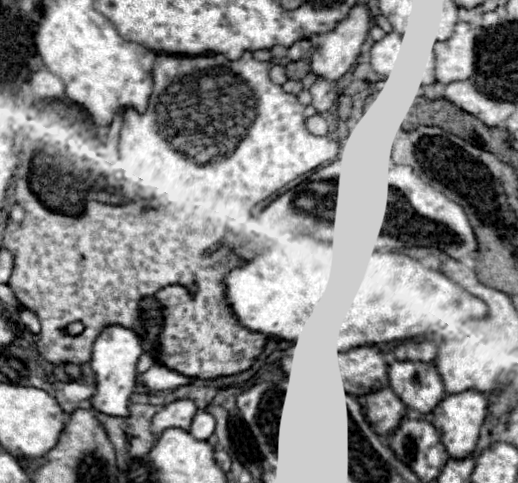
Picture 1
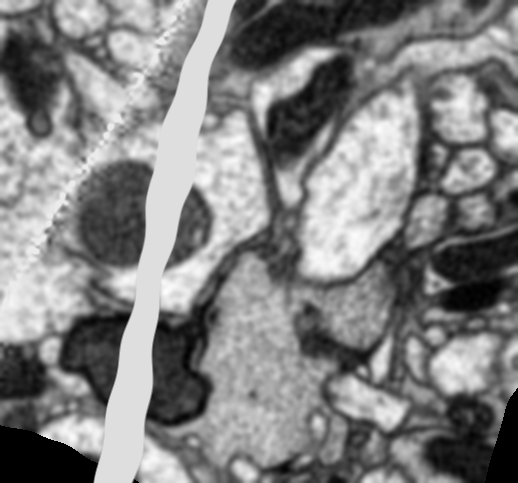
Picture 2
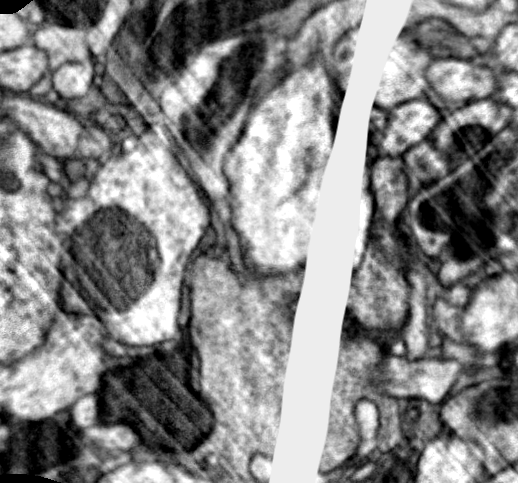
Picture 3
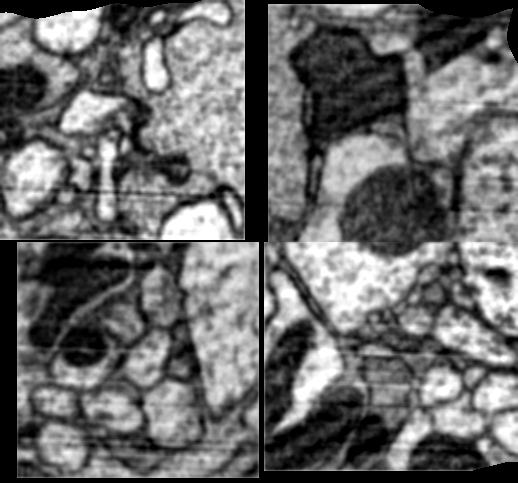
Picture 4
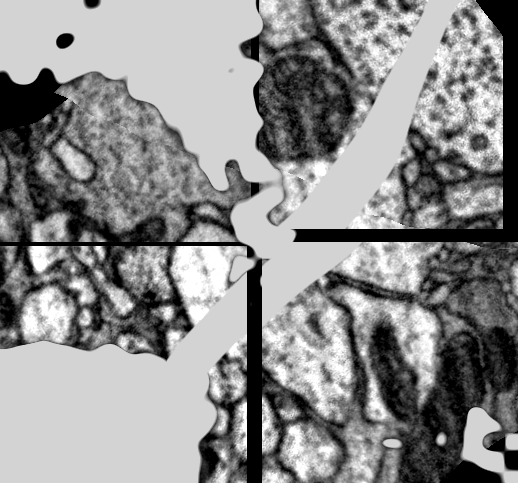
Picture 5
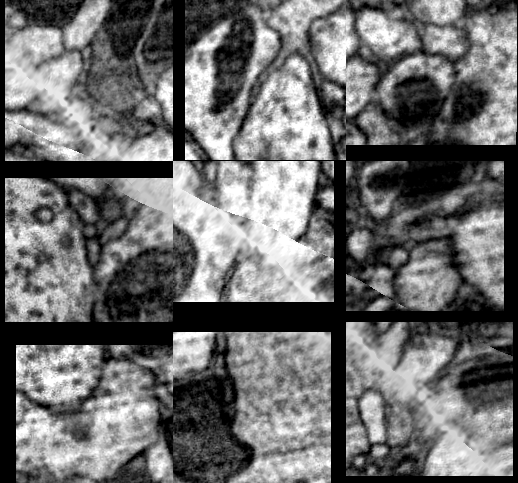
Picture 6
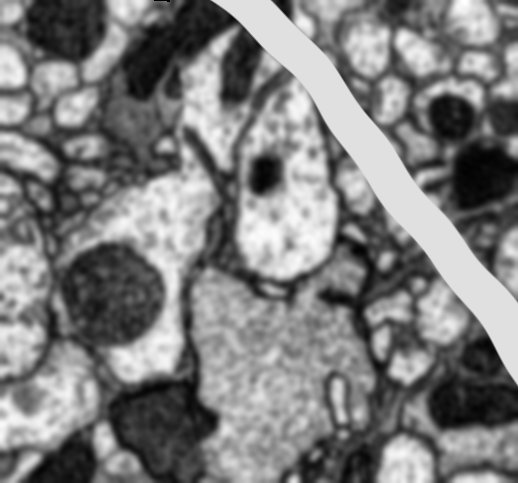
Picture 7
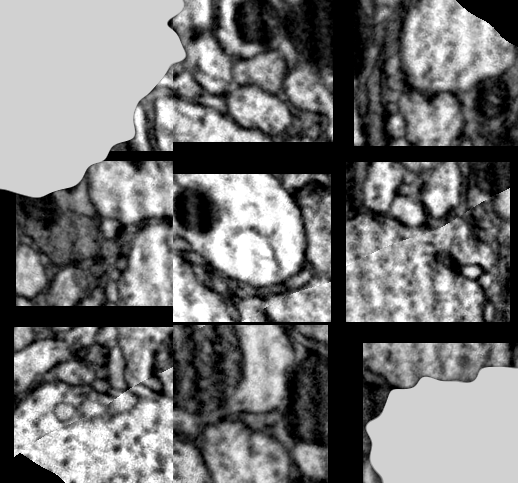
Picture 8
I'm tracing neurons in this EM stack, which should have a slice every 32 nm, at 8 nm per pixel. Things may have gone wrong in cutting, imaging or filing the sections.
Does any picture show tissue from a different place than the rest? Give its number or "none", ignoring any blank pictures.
none

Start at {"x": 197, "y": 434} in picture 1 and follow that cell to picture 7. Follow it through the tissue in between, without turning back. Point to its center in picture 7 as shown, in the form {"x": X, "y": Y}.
{"x": 418, "y": 284}

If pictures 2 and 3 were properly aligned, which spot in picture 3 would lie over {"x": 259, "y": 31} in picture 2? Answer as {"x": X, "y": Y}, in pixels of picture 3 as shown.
{"x": 159, "y": 45}

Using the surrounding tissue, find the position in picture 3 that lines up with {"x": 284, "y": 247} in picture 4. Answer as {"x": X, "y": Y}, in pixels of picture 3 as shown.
{"x": 209, "y": 215}

